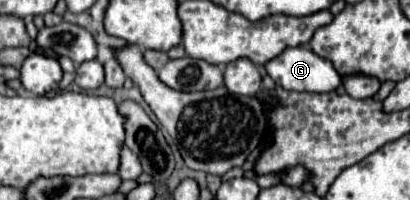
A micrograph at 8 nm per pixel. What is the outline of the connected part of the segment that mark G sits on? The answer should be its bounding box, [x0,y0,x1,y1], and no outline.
[265,45,343,93]

